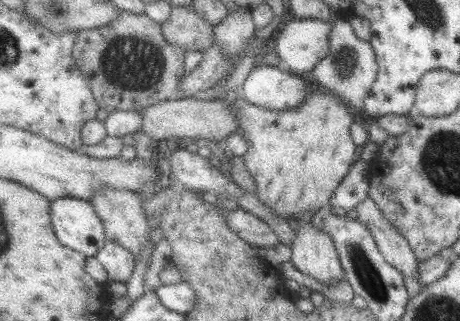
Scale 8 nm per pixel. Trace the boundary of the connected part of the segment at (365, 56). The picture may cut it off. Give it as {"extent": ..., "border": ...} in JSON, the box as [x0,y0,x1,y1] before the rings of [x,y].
{"extent":[312,19,379,115],"border":[[[334,19],[331,23],[331,49],[328,57],[312,69],[314,83],[338,95],[353,113],[362,115],[365,112],[364,100],[377,80],[379,67],[374,49],[370,42],[362,41],[354,34],[346,19]]]}

